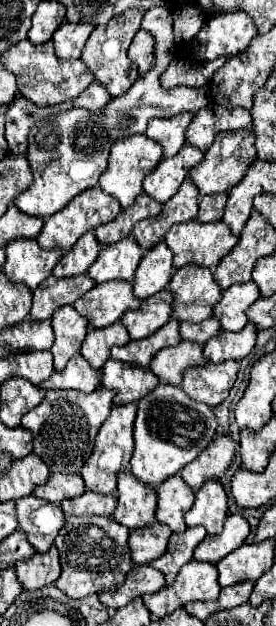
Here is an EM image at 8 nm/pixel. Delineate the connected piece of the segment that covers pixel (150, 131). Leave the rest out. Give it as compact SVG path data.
M181 112L171 118L153 118L147 126L147 136L163 146L165 156L175 156L185 144L185 128L191 122L189 112Z

